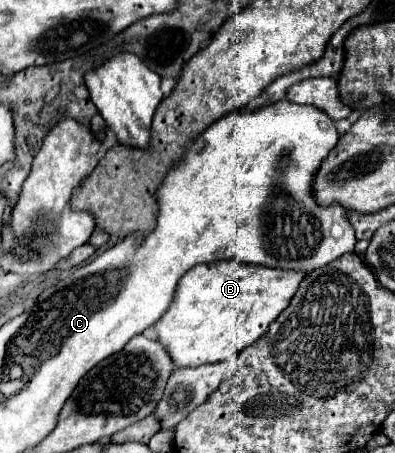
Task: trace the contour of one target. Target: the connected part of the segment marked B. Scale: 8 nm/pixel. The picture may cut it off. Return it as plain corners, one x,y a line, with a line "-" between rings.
221,260
217,264
193,266
177,284
181,294
175,296
169,312
157,322
157,342
165,346
175,368
195,368
203,364
215,364
231,360
241,350
251,346
267,326
287,308
289,300
303,280
303,272
277,272
275,268
253,268
249,264
237,264
237,260

